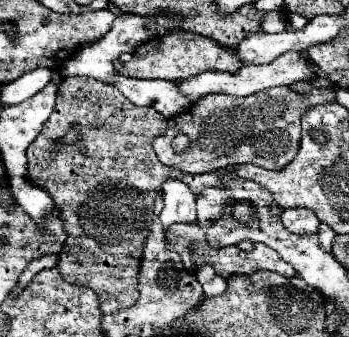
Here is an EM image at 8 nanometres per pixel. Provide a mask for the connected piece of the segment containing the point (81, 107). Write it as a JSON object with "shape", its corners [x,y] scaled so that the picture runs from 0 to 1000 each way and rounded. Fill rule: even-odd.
{"shape":[[[186,231],[169,273],[163,273],[163,315],[158,326],[146,332],[140,356],[129,362],[123,386],[112,392],[112,401],[89,421],[89,433],[77,439],[77,475],[83,475],[83,534],[117,558],[129,558],[152,593],[158,593],[158,611],[175,623],[175,641],[186,653],[186,677],[192,677],[192,712],[181,724],[181,742],[169,754],[169,807],[175,819],[203,837],[203,843],[221,843],[221,849],[244,849],[244,855],[261,855],[278,884],[284,884],[284,914],[289,926],[301,932],[324,932],[347,914],[370,914],[370,902],[387,902],[393,896],[393,807],[398,807],[398,772],[404,772],[404,754],[410,754],[410,718],[421,706],[421,688],[427,688],[427,665],[433,665],[433,641],[438,641],[438,593],[444,593],[444,576],[461,576],[461,546],[473,540],[473,522],[519,522],[519,534],[542,540],[559,570],[570,570],[576,558],[587,558],[587,546],[610,546],[610,522],[605,516],[570,516],[570,522],[542,522],[542,516],[519,516],[507,510],[501,499],[473,499],[461,481],[450,481],[450,463],[438,463],[438,439],[433,439],[433,415],[438,404],[456,404],[467,386],[473,386],[473,368],[479,368],[479,350],[467,350],[456,332],[444,332],[438,320],[398,320],[387,309],[375,309],[358,285],[347,285],[347,273],[318,255],[318,249],[289,249],[284,237],[266,237],[266,231]],[[203,374],[221,374],[226,392],[232,392],[232,415],[226,421],[209,421],[203,433],[186,433],[186,439],[169,439],[169,451],[158,457],[152,445],[152,427],[158,415],[175,415],[198,386]]]}

